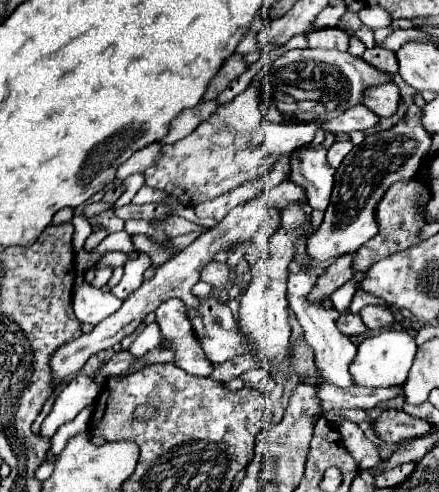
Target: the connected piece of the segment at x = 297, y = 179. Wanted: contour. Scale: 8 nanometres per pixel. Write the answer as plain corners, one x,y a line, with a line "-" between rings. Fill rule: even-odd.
301,148
291,154
289,180
301,186
311,208
325,210
333,190
335,170
327,162
327,148

